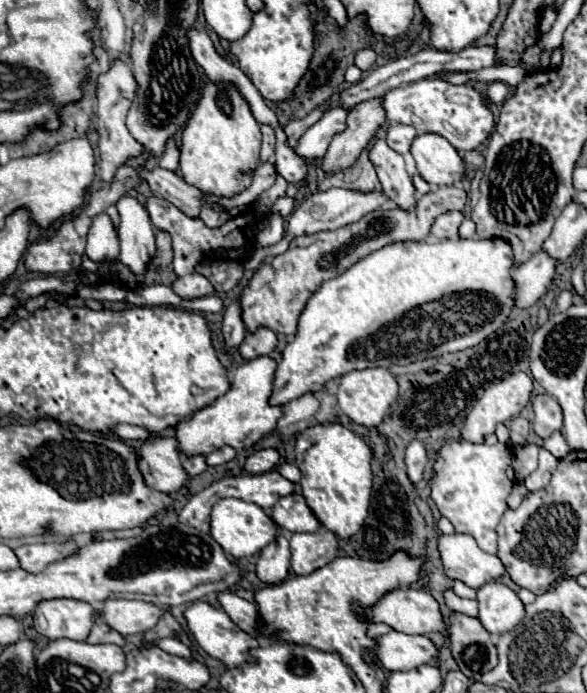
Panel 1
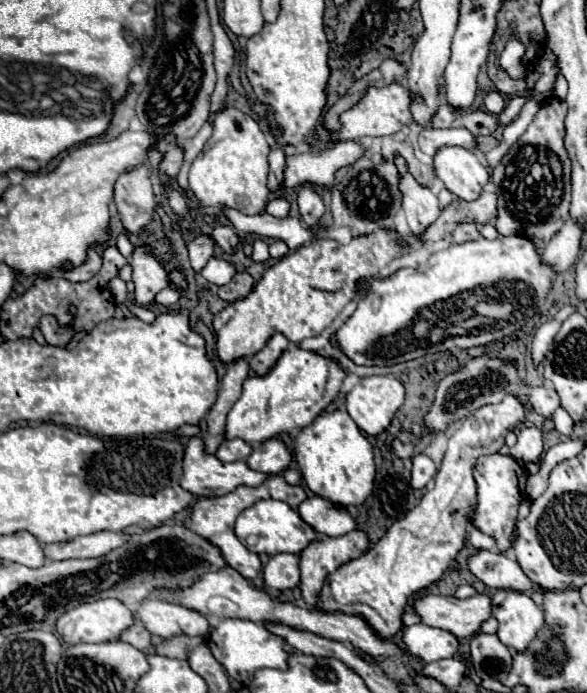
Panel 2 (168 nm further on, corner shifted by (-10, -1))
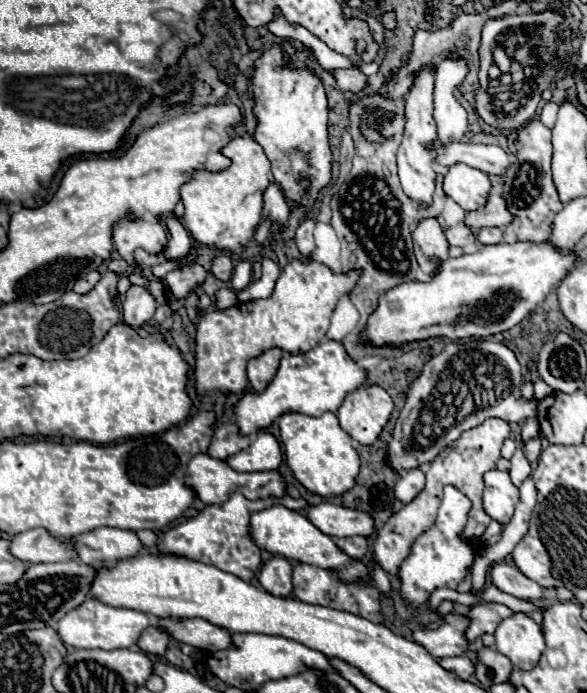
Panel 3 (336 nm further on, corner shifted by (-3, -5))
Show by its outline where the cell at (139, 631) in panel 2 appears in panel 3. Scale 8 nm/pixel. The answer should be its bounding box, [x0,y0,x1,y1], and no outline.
[138,625,170,655]

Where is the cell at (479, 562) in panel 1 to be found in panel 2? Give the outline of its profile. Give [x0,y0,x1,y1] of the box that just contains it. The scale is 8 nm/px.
[469,551,533,593]

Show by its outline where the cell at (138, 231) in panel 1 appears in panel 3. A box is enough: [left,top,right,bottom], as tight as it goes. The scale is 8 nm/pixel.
[122,285,156,327]

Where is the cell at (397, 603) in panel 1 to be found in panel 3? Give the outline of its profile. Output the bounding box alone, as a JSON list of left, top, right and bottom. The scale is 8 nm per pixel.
[464,603,512,641]

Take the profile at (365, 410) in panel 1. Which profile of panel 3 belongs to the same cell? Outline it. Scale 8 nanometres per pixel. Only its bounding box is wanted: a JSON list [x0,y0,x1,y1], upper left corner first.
[338,385,394,445]

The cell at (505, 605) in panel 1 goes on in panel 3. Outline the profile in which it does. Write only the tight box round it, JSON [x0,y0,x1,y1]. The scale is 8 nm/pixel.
[494,613,544,671]

